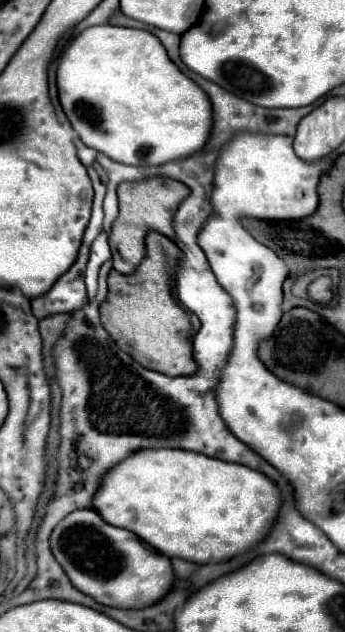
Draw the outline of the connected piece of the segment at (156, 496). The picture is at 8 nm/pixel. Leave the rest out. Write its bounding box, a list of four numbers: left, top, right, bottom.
[93,450,281,564]

